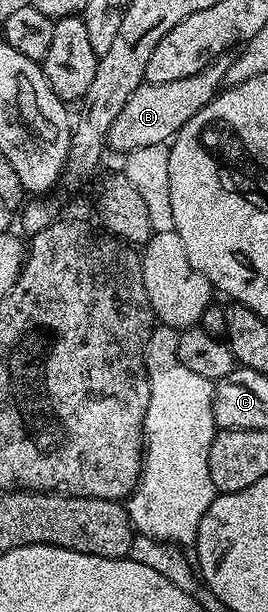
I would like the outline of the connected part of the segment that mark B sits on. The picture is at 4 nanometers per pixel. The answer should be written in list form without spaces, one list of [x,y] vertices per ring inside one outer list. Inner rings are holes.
[[[219,54],[210,65],[202,68],[202,72],[194,72],[194,76],[165,82],[145,81],[134,88],[134,92],[130,92],[130,100],[126,100],[126,108],[122,108],[110,124],[107,145],[125,155],[134,148],[146,148],[149,144],[171,143],[186,120],[190,120],[190,116],[198,116],[198,112],[202,112],[202,108],[206,108],[206,104],[216,97],[232,61],[228,54]]]

